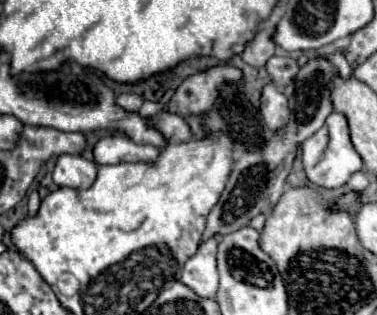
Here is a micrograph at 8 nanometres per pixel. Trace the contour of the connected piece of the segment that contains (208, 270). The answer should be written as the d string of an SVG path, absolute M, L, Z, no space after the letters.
M210 238L198 246L198 252L188 258L182 268L180 282L194 290L200 298L216 298L218 270L216 270L216 246L218 238Z

